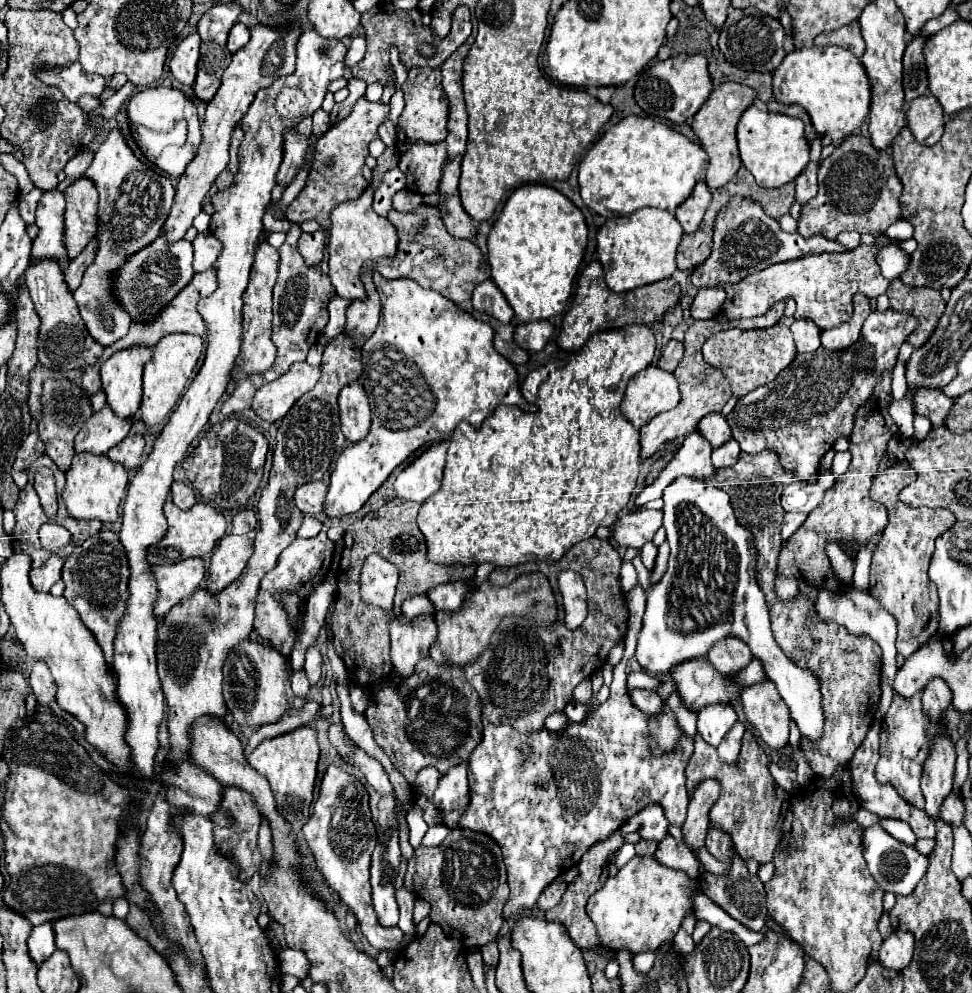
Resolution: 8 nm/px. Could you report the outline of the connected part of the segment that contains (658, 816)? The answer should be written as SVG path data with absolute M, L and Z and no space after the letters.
M648 805L642 811L638 811L634 817L630 817L622 827L620 833L636 833L642 839L656 839L662 841L668 835L668 819L664 817L664 811L660 805Z

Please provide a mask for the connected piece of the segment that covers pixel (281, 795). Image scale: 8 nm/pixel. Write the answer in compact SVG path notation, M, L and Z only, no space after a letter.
M298 727L290 733L278 735L274 739L262 741L252 755L248 757L248 763L268 779L274 799L276 799L276 809L278 813L296 825L302 825L308 815L310 815L310 803L314 795L314 779L316 779L316 765L318 765L320 749L316 743L316 731L310 727Z

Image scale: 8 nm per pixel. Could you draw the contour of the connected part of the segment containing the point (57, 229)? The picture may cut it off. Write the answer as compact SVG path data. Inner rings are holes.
M58 189L46 191L36 207L36 221L40 229L32 245L32 261L64 259L64 193Z

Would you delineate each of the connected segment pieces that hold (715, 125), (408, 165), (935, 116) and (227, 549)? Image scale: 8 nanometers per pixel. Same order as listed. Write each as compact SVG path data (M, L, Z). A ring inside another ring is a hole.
M722 83L718 85L706 103L700 107L700 111L694 115L692 131L696 133L700 147L708 155L708 169L706 169L706 185L714 191L718 187L724 187L740 169L740 153L736 147L736 123L744 109L752 105L756 93L750 87L738 85L738 83Z
M414 143L402 157L398 167L406 175L406 187L410 191L428 195L434 193L440 177L442 167L448 159L446 143Z
M916 97L906 115L906 127L920 145L934 145L944 131L944 113L932 97Z
M248 531L246 535L232 535L220 539L216 545L210 567L208 567L208 591L216 593L224 589L232 579L238 579L244 565L248 563L252 555L252 543L254 543L254 531Z

